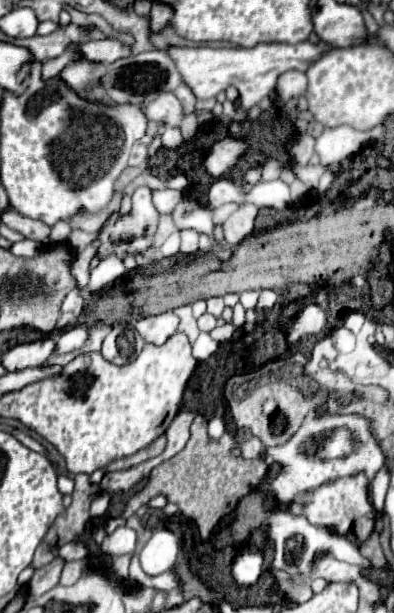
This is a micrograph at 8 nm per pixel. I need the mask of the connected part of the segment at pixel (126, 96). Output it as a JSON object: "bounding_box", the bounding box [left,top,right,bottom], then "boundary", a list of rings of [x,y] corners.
{"bounding_box":[59,50,181,108],"boundary":[[[165,50],[131,54],[129,58],[121,58],[113,64],[85,62],[85,58],[73,58],[73,62],[69,62],[69,66],[59,72],[59,78],[61,82],[65,82],[65,86],[69,86],[69,90],[81,94],[81,98],[85,98],[87,102],[97,102],[103,106],[133,104],[139,108],[149,102],[149,98],[157,98],[161,90],[173,92],[181,84],[181,74]]]}

